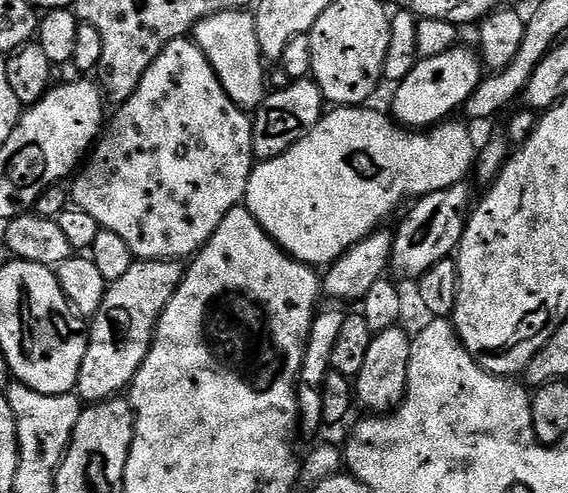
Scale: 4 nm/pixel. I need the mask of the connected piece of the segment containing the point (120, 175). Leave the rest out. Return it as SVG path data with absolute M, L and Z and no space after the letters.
M191 38L174 40L163 47L161 54L153 62L153 66L149 66L149 70L145 70L145 78L141 78L137 90L124 104L118 105L116 112L119 113L112 120L110 117L105 131L92 147L81 171L74 177L75 185L70 185L69 196L74 207L85 210L85 214L97 218L100 228L113 230L113 234L118 234L128 244L129 250L136 260L182 261L183 256L194 257L203 245L211 241L211 235L215 233L217 226L221 226L225 214L229 214L229 210L240 207L244 203L251 169L256 163L253 134L251 133L252 117L244 109L238 108L229 98L229 94L225 94L213 66L209 66L209 58L205 58L205 54Z

